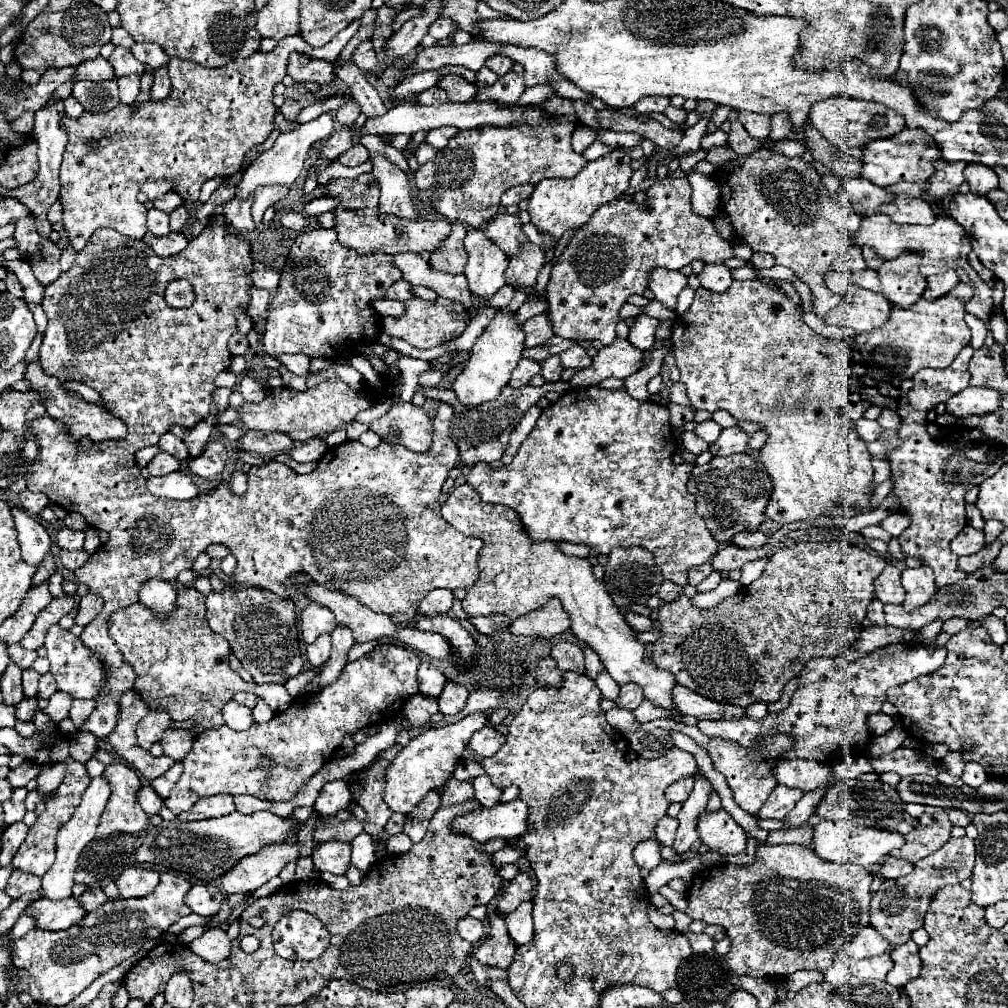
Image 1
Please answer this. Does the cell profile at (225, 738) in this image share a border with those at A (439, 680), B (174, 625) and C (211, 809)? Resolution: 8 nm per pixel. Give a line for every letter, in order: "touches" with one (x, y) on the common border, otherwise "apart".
A: touches (416, 676)
B: touches (212, 727)
C: touches (202, 797)

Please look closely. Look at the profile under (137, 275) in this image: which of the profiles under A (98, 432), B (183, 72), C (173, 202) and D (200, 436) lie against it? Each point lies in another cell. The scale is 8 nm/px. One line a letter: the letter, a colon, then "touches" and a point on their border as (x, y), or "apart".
A: touches (125, 425)
B: touches (110, 228)
C: apart
D: touches (198, 421)

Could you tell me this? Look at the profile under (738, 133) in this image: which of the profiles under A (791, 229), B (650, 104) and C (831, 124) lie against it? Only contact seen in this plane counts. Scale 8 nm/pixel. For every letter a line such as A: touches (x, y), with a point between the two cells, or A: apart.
A: touches (743, 155)
B: apart
C: apart

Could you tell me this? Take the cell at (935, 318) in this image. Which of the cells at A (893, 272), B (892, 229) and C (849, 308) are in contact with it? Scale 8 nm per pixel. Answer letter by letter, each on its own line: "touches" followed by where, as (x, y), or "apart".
A: touches (907, 306)
B: touches (967, 283)
C: touches (886, 321)

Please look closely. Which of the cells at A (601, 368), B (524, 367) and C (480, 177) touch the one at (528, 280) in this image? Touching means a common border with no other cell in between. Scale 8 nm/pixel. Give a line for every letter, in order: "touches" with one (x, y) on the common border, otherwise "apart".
A: apart
B: apart
C: apart

